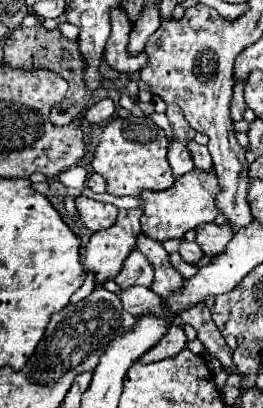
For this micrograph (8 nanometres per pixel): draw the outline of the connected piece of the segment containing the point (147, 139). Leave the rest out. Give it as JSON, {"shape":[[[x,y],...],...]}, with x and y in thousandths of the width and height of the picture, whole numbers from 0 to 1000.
{"shape":[[[483,287],[430,292],[392,311],[384,346],[361,365],[361,385],[346,409],[407,444],[407,473],[422,478],[490,478],[536,483],[536,468],[620,468],[643,463],[665,439],[650,429],[650,409],[635,395],[643,346],[627,321],[605,316],[559,287]]]}

